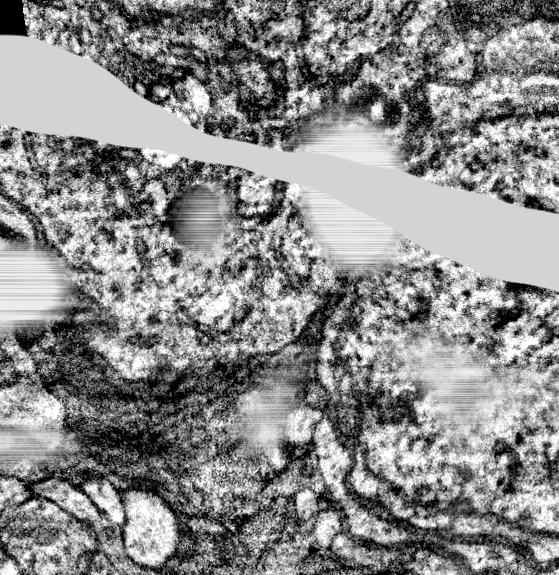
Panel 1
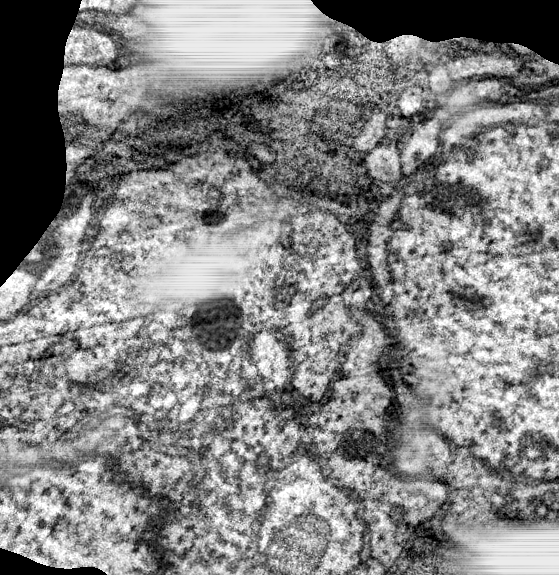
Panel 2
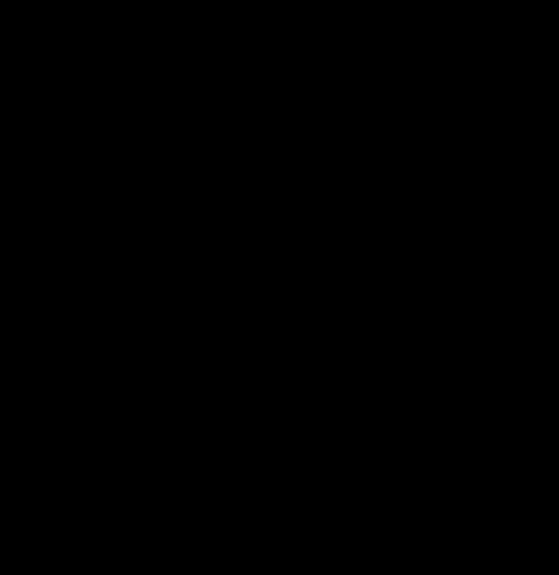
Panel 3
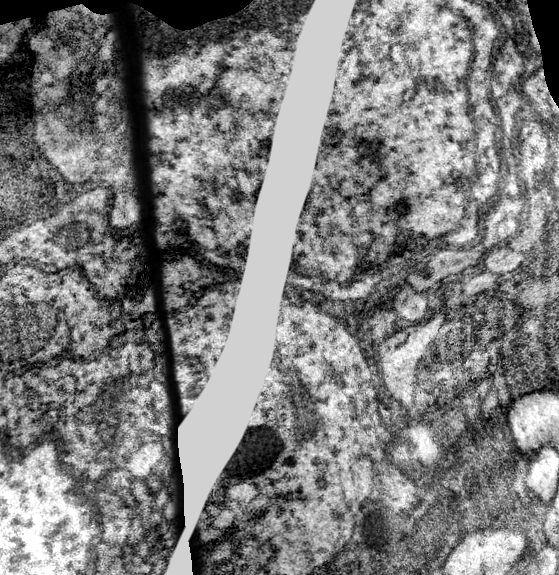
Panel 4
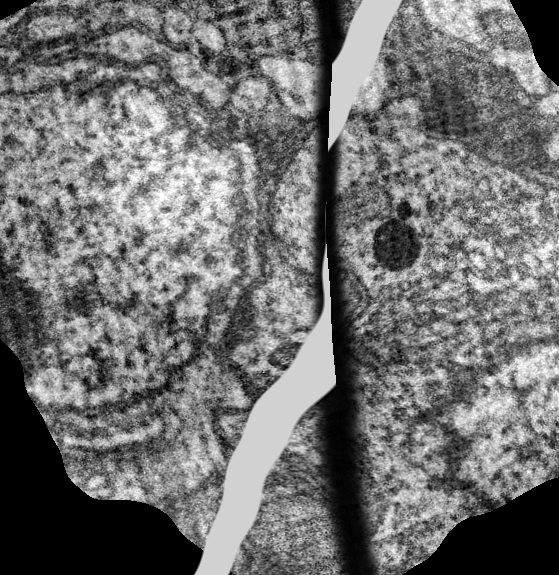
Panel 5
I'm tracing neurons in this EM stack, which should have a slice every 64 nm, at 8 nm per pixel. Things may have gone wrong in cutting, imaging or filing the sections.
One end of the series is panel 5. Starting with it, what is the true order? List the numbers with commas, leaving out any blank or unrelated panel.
5, 4, 1, 2

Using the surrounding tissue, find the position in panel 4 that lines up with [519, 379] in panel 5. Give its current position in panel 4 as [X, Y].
[68, 508]

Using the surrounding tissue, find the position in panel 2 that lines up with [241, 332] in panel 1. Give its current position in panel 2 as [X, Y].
[298, 228]

